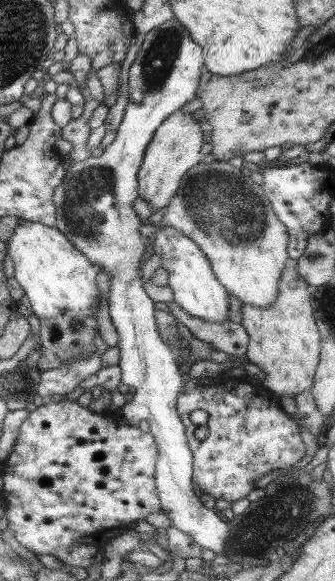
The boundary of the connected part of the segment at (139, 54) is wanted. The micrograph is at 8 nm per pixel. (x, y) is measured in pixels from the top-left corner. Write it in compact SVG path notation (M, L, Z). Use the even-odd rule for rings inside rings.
M170 19L169 21L162 23L159 27L154 27L154 29L148 31L148 33L146 33L144 39L142 40L140 48L136 52L136 56L131 66L129 67L128 105L126 105L126 107L124 108L124 113L120 125L115 131L115 137L113 141L108 144L105 149L103 149L102 154L100 154L98 157L89 155L86 159L73 163L70 167L70 170L66 171L62 181L60 182L60 185L54 188L52 201L55 209L55 223L53 227L55 229L58 229L58 231L61 231L62 234L66 235L66 238L70 239L70 242L73 243L73 246L77 248L78 251L81 251L82 254L86 255L86 258L90 259L90 262L92 262L96 266L100 266L100 270L104 270L104 272L108 274L108 286L110 286L110 289L108 289L108 297L106 297L106 303L108 304L108 316L110 316L110 322L114 324L114 328L116 328L116 334L118 334L118 343L116 343L115 346L119 349L119 361L117 363L120 368L119 384L129 386L133 394L132 400L125 402L125 404L119 409L119 411L122 411L121 419L124 420L126 424L136 426L139 422L145 421L148 424L149 435L153 436L153 439L157 445L157 473L154 474L154 479L156 480L157 499L160 500L161 503L161 512L164 513L164 515L168 517L168 519L170 519L170 522L176 529L178 529L178 531L184 532L186 533L186 535L189 535L194 540L194 542L196 542L201 548L210 549L210 551L213 551L214 554L216 554L216 560L219 560L221 557L223 557L224 550L227 549L226 547L224 547L224 544L226 544L226 536L228 536L228 521L224 520L221 514L218 513L216 510L211 510L206 508L205 506L202 506L199 498L196 497L196 495L194 494L194 484L191 481L193 456L190 452L188 442L185 439L185 427L181 423L181 420L179 419L179 415L177 413L177 397L180 393L180 389L183 388L183 380L180 379L180 375L176 373L176 363L174 363L174 357L172 357L172 353L170 353L170 350L172 349L170 349L168 345L164 345L164 343L160 341L158 333L156 333L156 327L154 327L154 317L152 317L152 315L154 315L154 305L152 305L152 301L150 301L150 299L146 297L146 293L144 293L144 289L142 289L142 279L138 277L140 261L142 261L142 254L144 254L144 245L142 245L144 239L142 239L142 237L140 237L140 233L136 231L136 229L138 229L138 219L136 219L136 213L132 211L132 207L130 207L130 203L132 203L132 201L136 199L136 173L138 173L138 169L141 169L141 163L144 161L146 147L152 141L153 135L157 131L157 127L160 126L161 123L164 122L170 114L174 114L174 111L179 111L182 105L186 105L188 101L196 97L197 88L200 86L201 76L204 73L206 73L205 55L202 51L202 48L198 46L196 42L194 42L194 39L189 34L189 32L186 31L186 28L182 27L182 25L179 25L176 19Z

